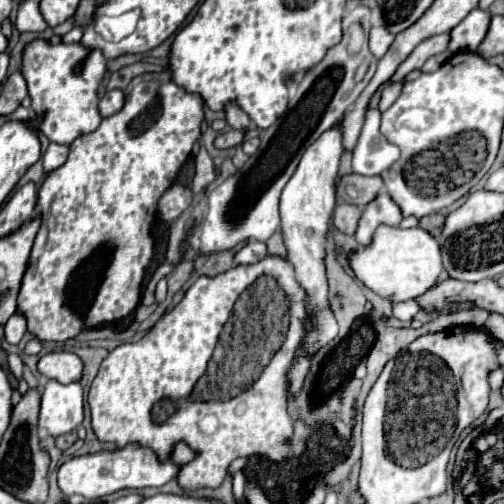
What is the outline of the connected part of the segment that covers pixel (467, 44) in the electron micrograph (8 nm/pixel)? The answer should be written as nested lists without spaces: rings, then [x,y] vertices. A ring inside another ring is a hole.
[[[479,8],[471,10],[453,30],[449,40],[449,50],[453,54],[457,52],[475,52],[481,40],[487,34],[489,28],[489,12],[483,12]]]

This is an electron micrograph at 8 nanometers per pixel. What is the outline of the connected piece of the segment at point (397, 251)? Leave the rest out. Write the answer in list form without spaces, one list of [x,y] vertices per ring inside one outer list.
[[[385,224],[375,230],[369,246],[349,250],[347,262],[355,276],[367,288],[371,288],[373,292],[391,302],[403,302],[423,294],[425,290],[429,290],[429,286],[433,286],[439,280],[439,274],[443,272],[439,244],[429,232],[421,228],[403,230]]]

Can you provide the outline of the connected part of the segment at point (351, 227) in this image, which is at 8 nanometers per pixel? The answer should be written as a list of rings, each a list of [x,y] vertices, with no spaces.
[[[337,204],[335,212],[333,212],[333,224],[339,232],[345,234],[355,234],[357,230],[357,222],[359,222],[361,210],[353,204]]]

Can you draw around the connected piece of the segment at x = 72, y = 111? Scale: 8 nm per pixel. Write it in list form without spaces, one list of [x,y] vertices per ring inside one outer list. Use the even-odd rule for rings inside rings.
[[[43,38],[31,40],[23,50],[21,74],[27,80],[27,90],[31,96],[31,108],[39,118],[39,130],[57,144],[71,144],[77,136],[93,132],[101,124],[101,114],[97,110],[99,104],[99,84],[107,72],[107,60],[99,48],[85,48],[81,42],[75,44],[51,44]]]

